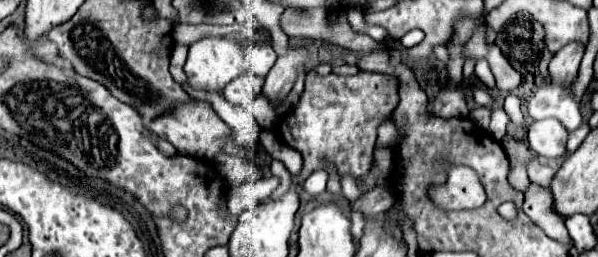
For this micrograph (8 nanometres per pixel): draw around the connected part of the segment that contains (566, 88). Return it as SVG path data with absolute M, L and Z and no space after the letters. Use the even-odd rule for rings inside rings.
M575 80L571 82L571 84L553 84L553 82L547 82L547 84L543 84L543 86L539 86L539 90L531 96L531 100L527 102L527 112L529 112L529 116L533 118L533 120L543 120L543 118L547 118L547 116L555 116L555 118L559 118L559 122L563 122L563 126L567 128L567 130L575 130L579 124L581 124L581 114L579 114L579 102L575 100L575 94L573 94L573 84L575 84Z

